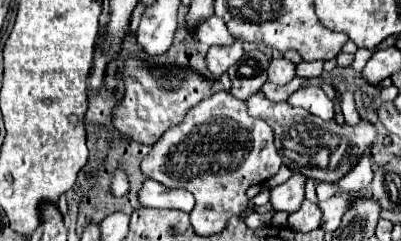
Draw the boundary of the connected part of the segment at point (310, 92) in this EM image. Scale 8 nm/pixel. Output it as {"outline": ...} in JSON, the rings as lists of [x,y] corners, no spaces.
{"outline":[[[303,86],[295,94],[289,96],[287,100],[291,106],[301,106],[307,112],[323,118],[323,120],[335,120],[335,108],[333,102],[327,98],[321,86]]]}

